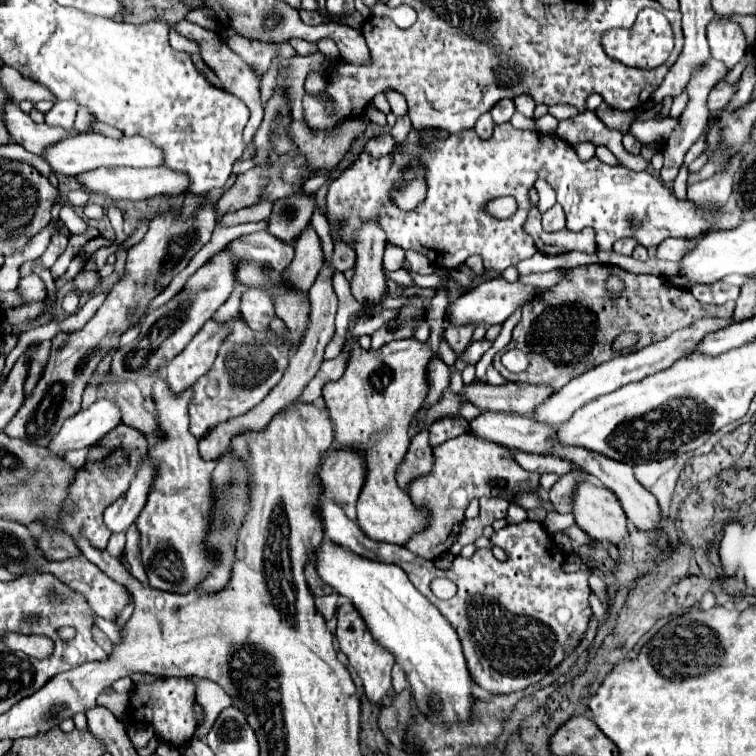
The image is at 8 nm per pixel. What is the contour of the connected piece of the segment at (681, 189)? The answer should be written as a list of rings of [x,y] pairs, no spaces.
[[[682,166],[680,168],[680,174],[674,180],[674,194],[678,196],[678,200],[680,198],[686,198],[686,178],[688,178],[688,170]]]

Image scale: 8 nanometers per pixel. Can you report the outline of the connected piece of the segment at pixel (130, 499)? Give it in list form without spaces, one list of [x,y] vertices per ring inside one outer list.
[[[142,462],[128,492],[104,510],[104,524],[112,534],[128,532],[128,528],[134,524],[136,516],[142,512],[146,504],[146,496],[152,486],[152,480],[154,480],[154,468]]]

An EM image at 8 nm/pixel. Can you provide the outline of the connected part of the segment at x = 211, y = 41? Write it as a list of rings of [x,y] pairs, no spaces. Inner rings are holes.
[[[186,20],[174,24],[174,28],[176,28],[178,34],[182,34],[182,36],[186,36],[186,38],[190,38],[190,40],[200,40],[202,44],[208,42],[208,66],[216,72],[216,76],[220,78],[222,86],[224,86],[228,92],[232,92],[234,96],[238,96],[240,100],[244,100],[244,102],[248,104],[248,108],[250,108],[250,120],[248,120],[248,124],[246,124],[246,128],[244,128],[244,144],[250,144],[250,142],[252,142],[252,136],[254,136],[254,132],[256,132],[256,128],[260,126],[260,120],[262,120],[262,104],[260,104],[258,78],[254,76],[254,72],[250,70],[250,66],[248,66],[244,60],[240,60],[240,58],[226,46],[226,42],[224,42],[218,34],[214,34],[212,30],[200,28],[200,26],[190,24],[190,22],[186,22]]]

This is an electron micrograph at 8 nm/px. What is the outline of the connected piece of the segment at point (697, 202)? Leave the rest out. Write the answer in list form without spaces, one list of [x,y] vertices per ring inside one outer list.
[[[740,156],[732,160],[732,168],[728,168],[728,172],[716,172],[712,178],[688,186],[688,200],[694,206],[702,208],[714,208],[714,210],[724,208],[732,194],[732,174],[738,168],[738,164]]]

